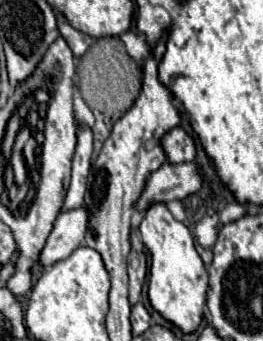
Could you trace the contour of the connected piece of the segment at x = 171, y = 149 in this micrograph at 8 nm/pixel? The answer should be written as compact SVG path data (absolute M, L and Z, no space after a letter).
M176 127L176 131L170 131L164 137L164 151L172 163L188 163L196 159L196 143L182 127Z

